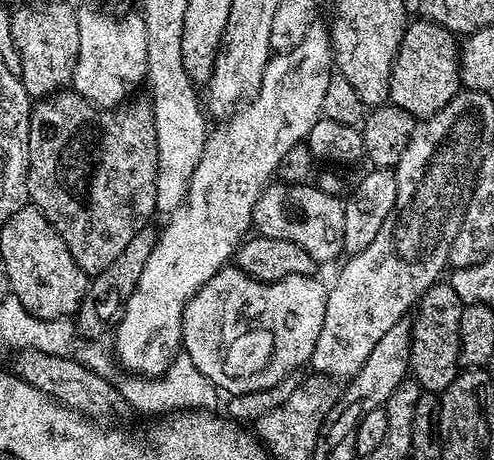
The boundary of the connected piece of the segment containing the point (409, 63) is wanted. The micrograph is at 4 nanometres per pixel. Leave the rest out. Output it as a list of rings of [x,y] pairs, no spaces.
[[[424,17],[418,20],[418,23],[410,22],[403,33],[403,41],[393,63],[389,99],[392,106],[424,121],[439,113],[439,109],[443,109],[443,105],[447,105],[462,90],[461,61],[459,43],[453,32]]]

